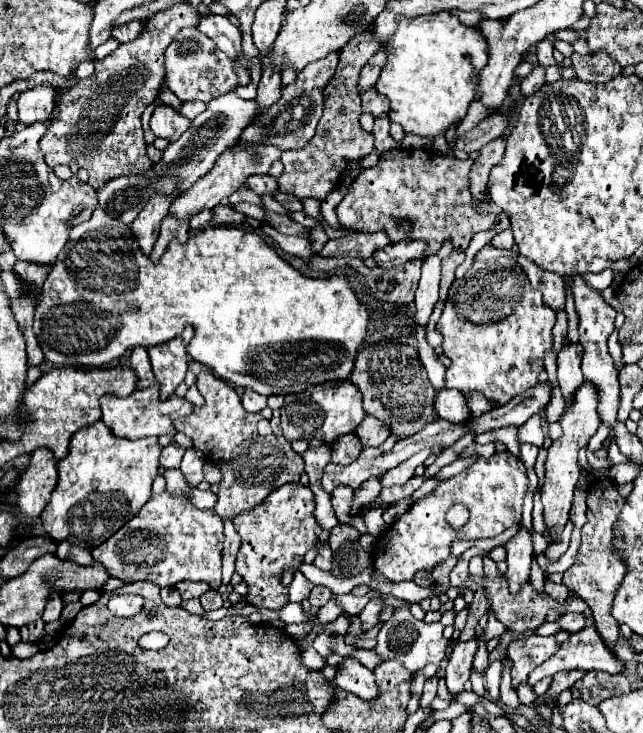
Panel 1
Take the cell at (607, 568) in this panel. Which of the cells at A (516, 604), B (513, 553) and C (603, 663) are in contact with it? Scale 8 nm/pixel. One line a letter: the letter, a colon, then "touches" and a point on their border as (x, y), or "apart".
A: touches (580, 597)
B: apart
C: touches (601, 637)

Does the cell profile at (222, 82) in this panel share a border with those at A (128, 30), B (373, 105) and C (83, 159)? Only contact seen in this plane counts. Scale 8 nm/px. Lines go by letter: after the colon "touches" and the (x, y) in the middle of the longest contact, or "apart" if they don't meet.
A: apart
B: apart
C: touches (166, 48)

